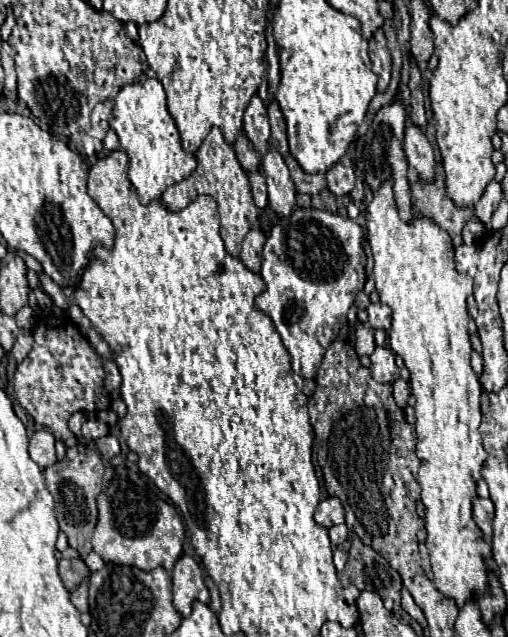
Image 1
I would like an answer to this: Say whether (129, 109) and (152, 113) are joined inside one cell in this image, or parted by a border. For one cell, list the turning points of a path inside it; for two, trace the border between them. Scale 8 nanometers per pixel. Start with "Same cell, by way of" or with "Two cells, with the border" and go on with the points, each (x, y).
Same cell, by way of (139, 115)

